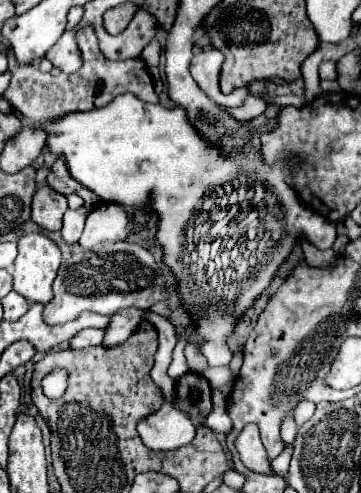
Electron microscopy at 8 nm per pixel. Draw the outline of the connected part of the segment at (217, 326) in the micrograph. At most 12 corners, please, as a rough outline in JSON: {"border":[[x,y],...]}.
{"border":[[125,93],[37,123],[69,175],[151,203],[209,365],[335,225],[249,147]]}

